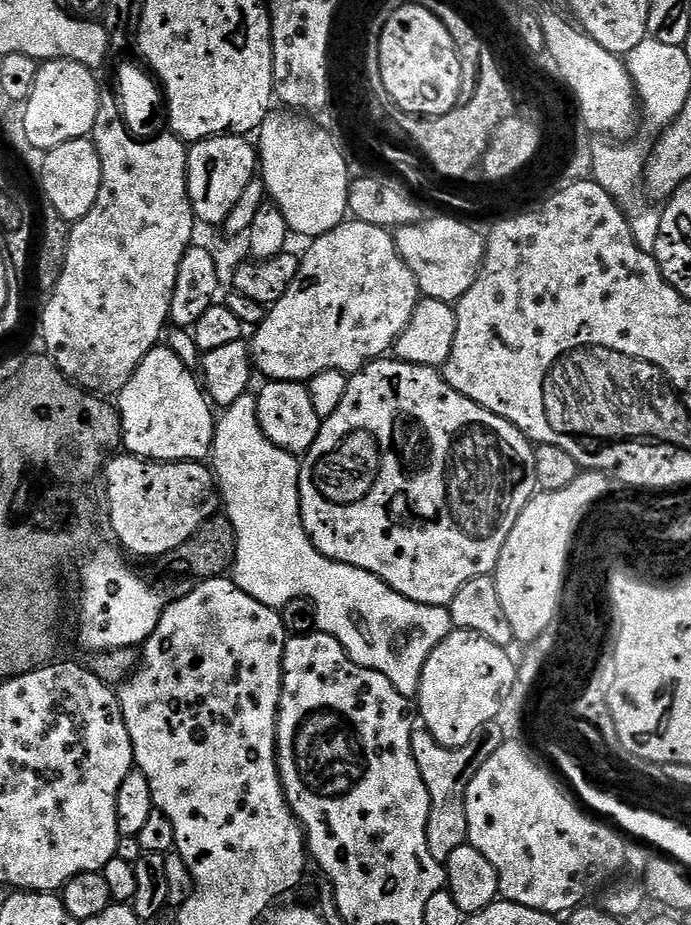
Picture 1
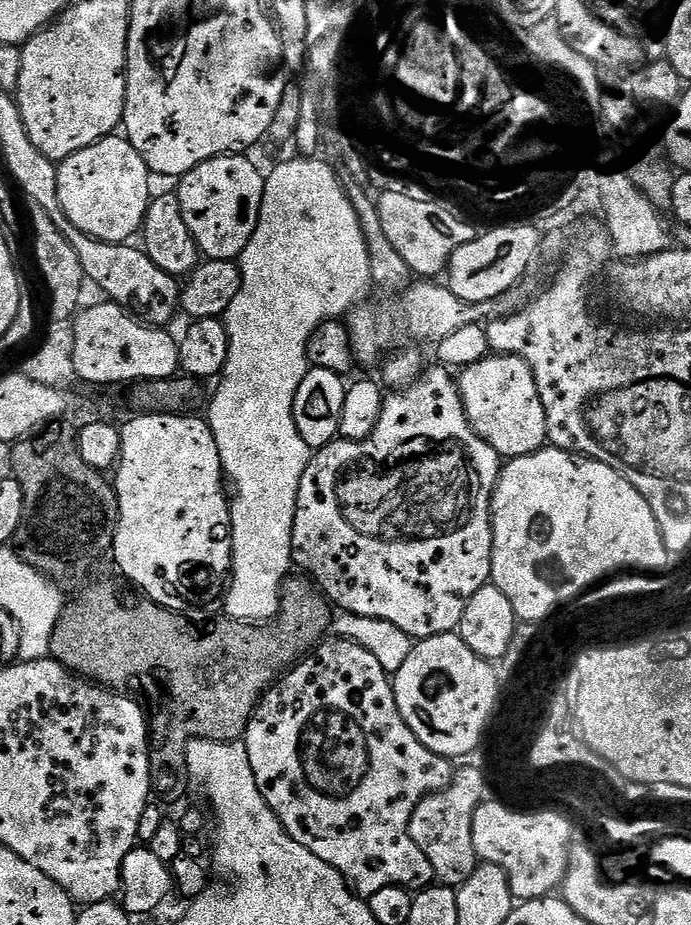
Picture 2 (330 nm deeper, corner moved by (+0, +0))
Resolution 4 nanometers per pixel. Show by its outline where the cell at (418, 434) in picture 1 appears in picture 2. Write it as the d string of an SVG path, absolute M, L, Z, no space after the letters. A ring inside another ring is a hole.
M429 367L408 387L385 395L378 426L374 426L365 440L337 438L309 459L302 474L292 527L293 565L301 573L311 577L341 613L385 620L398 626L398 630L402 630L416 642L438 634L456 632L462 622L462 610L466 610L468 599L478 594L478 590L482 590L482 586L492 579L492 491L496 489L502 467L502 457L496 453L494 446L487 444L472 429L460 397L460 385L453 373L447 367L435 367Z

